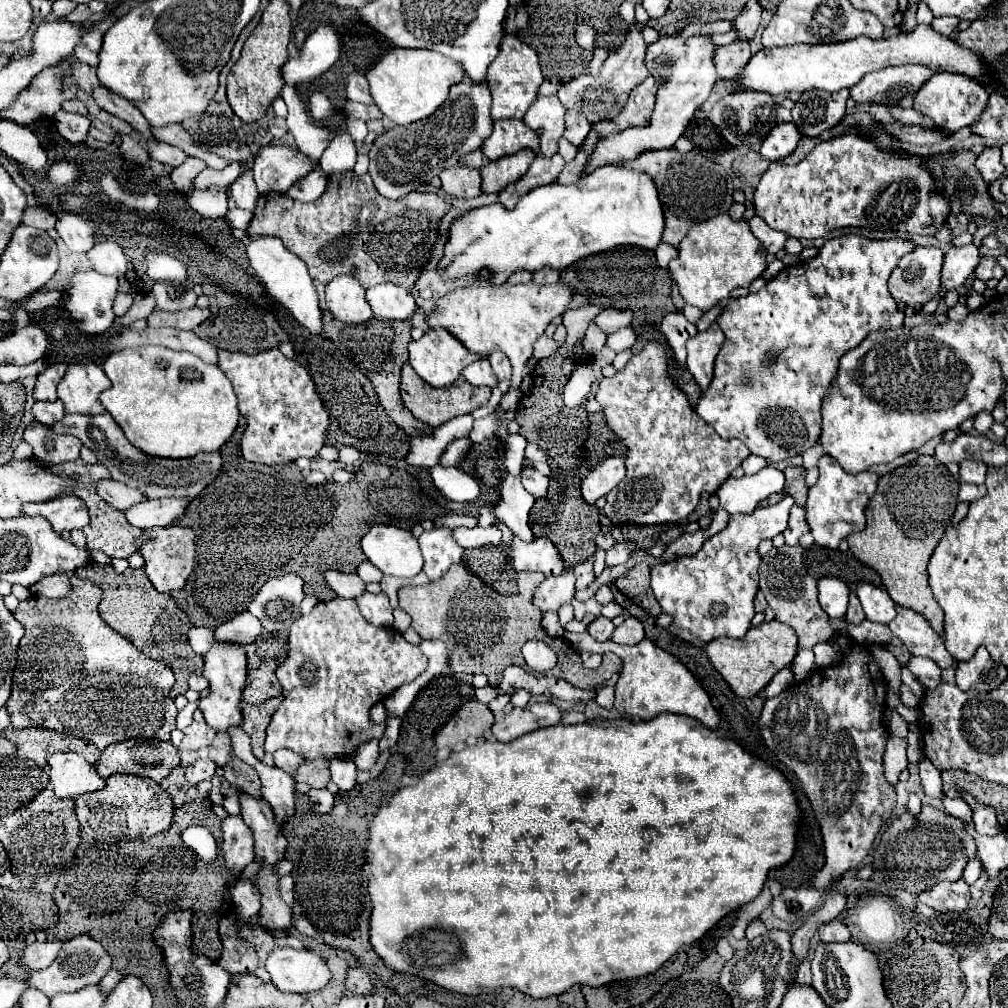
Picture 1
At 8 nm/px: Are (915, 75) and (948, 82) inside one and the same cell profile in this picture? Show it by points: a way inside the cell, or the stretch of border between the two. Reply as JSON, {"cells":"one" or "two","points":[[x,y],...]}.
{"cells":"two","points":[[912,108],[913,99],[915,98],[917,91],[921,88],[921,85],[924,85],[925,81],[929,79],[929,77],[935,75],[936,72]]}

